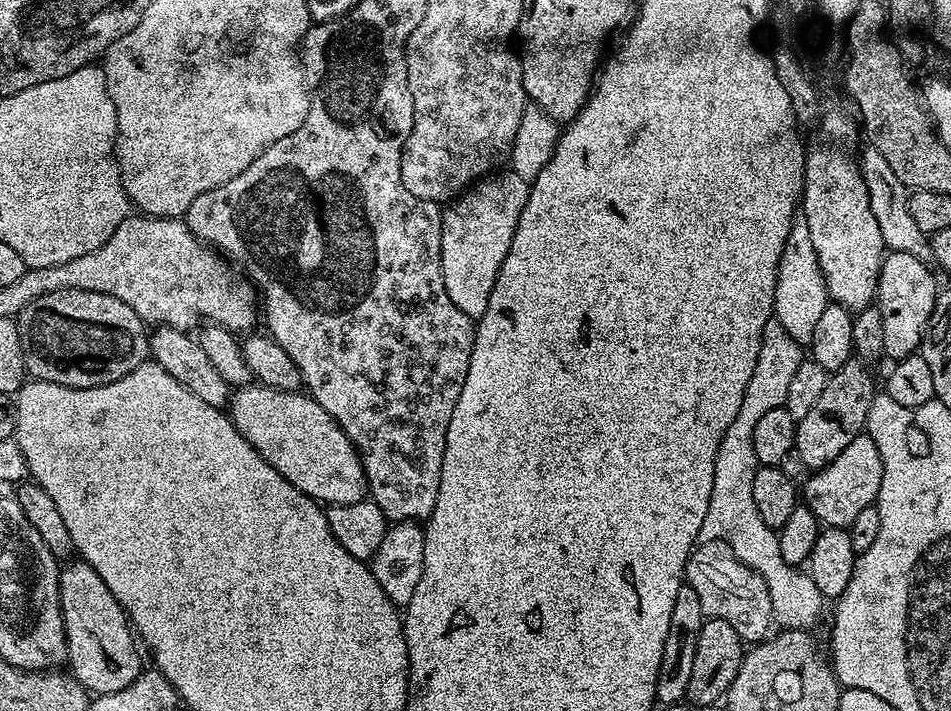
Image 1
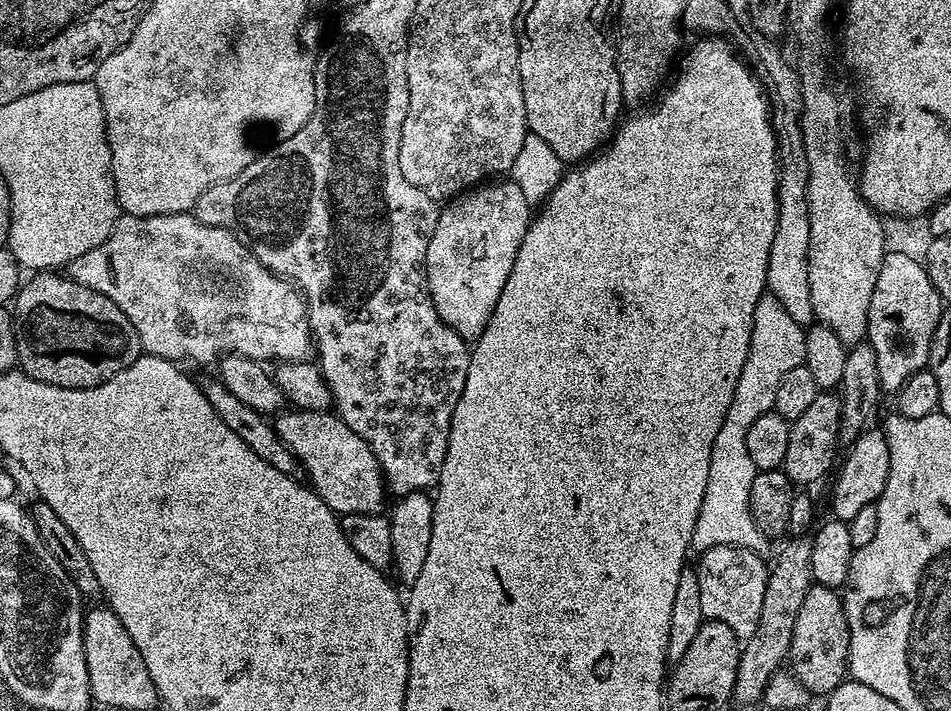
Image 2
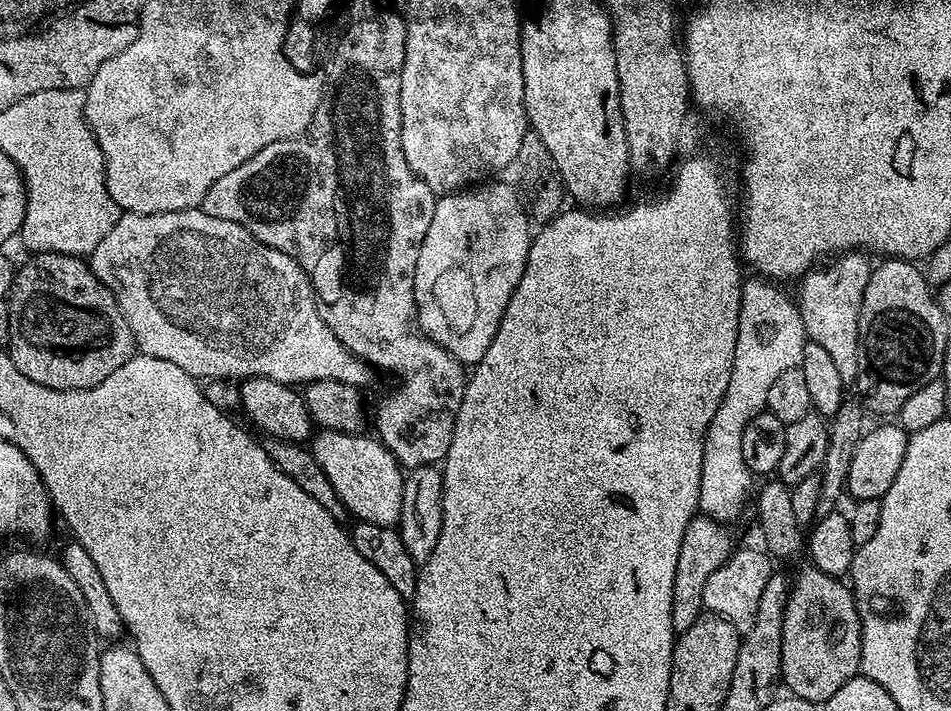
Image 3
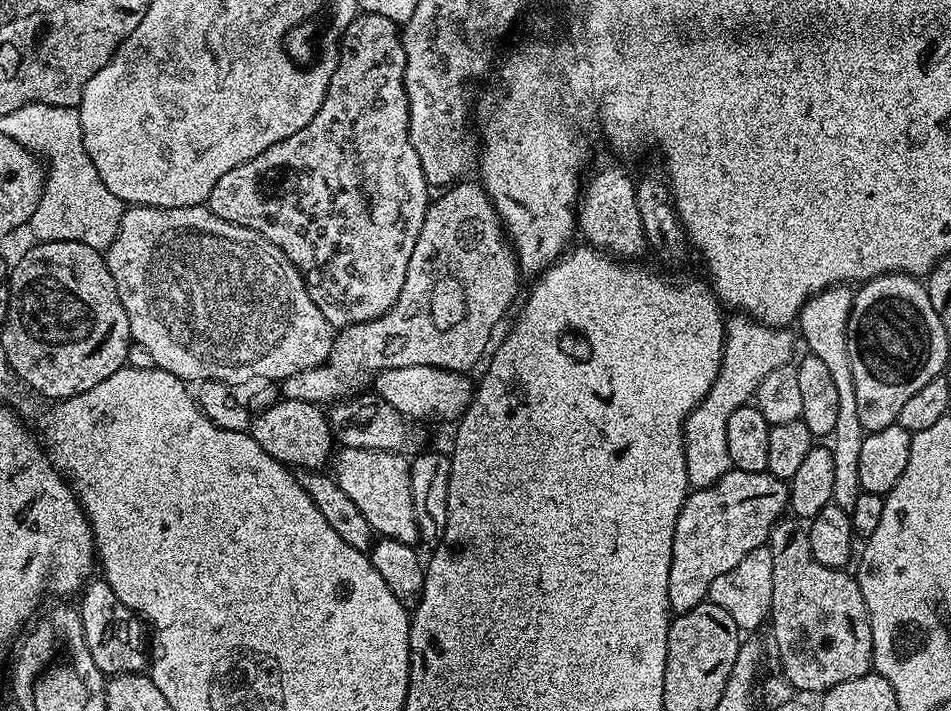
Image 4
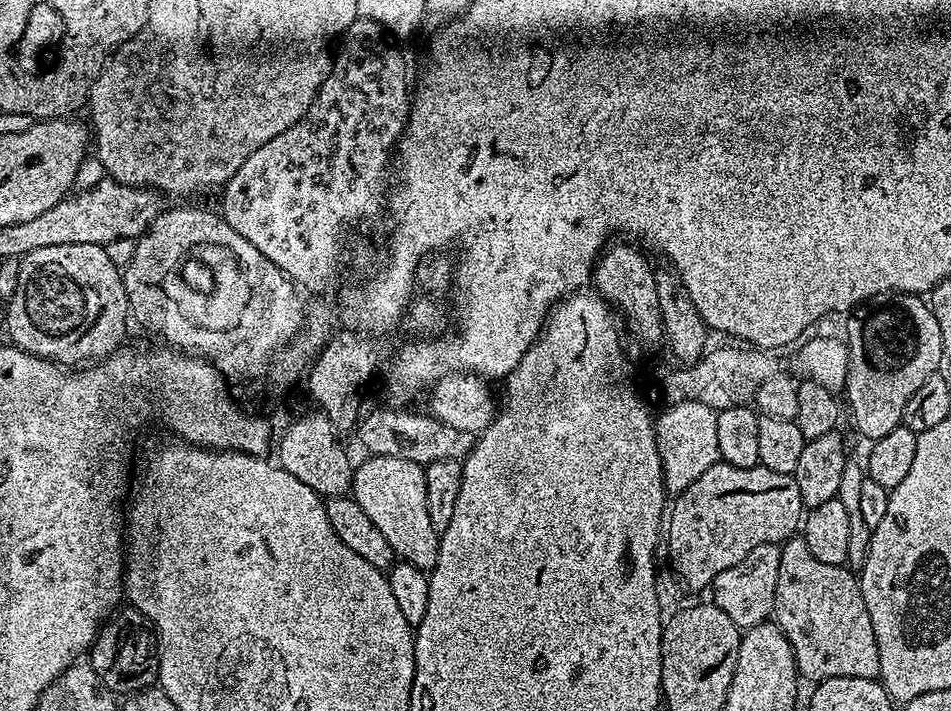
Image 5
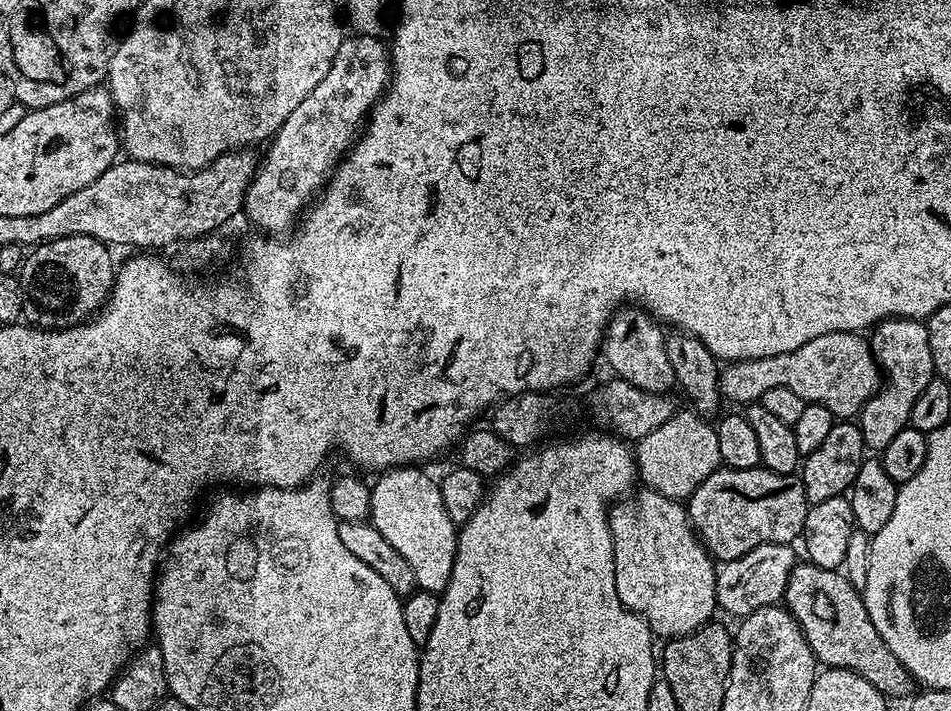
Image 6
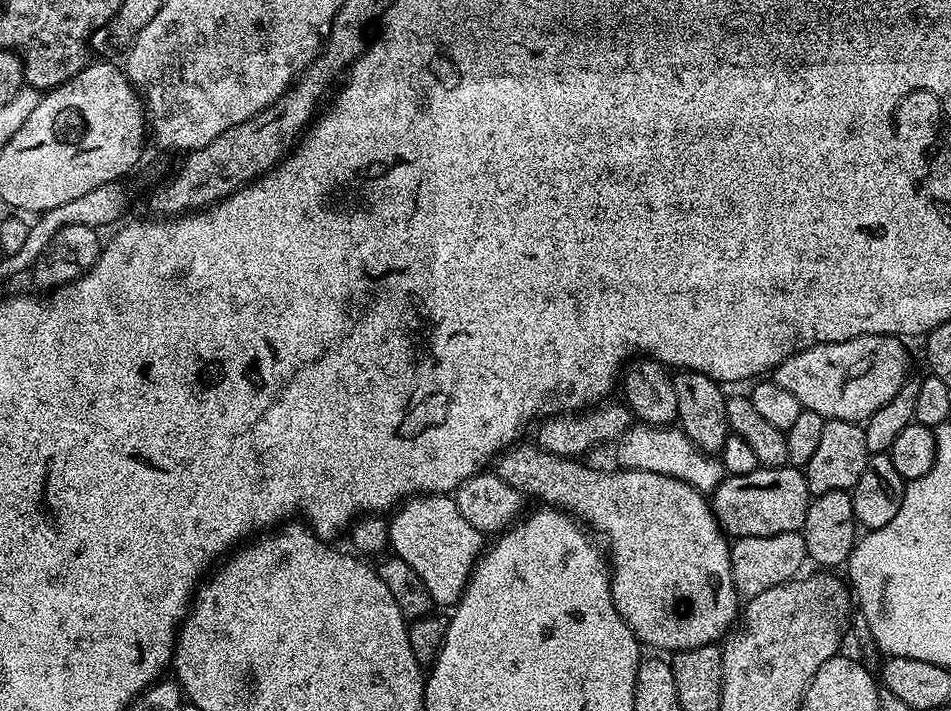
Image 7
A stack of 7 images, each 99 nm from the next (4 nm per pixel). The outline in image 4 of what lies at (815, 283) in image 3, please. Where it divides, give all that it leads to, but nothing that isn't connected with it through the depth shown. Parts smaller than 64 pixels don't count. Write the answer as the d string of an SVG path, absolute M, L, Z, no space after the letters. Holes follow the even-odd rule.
M834 284L832 287L814 294L802 306L798 317L800 336L811 355L818 357L832 375L834 387L838 390L838 419L830 437L830 447L834 454L834 494L832 503L843 512L851 513L854 502L858 502L860 483L858 482L858 454L866 435L862 422L858 422L858 398L854 398L854 374L850 370L848 353L848 319L852 309L853 289L848 284Z

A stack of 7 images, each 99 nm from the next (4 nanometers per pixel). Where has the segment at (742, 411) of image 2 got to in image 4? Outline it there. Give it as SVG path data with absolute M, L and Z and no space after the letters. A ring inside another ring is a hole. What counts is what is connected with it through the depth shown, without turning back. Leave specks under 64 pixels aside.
M740 314L727 317L724 357L718 378L706 398L702 398L702 402L688 414L684 423L686 474L693 489L709 488L732 468L730 449L726 446L726 422L730 422L730 414L734 414L734 410L755 397L762 378L766 378L770 370L778 370L778 366L793 359L792 336L788 331L787 327L769 328L767 324Z

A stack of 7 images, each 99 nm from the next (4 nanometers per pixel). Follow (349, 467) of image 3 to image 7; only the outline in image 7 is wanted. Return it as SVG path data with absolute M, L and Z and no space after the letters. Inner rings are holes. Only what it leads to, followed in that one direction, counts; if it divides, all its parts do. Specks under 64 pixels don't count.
M448 494L413 496L403 501L391 516L387 521L391 551L400 556L410 570L414 570L426 586L433 605L455 606L468 585L477 556L486 547L485 533L474 530L474 526L458 514L455 499Z

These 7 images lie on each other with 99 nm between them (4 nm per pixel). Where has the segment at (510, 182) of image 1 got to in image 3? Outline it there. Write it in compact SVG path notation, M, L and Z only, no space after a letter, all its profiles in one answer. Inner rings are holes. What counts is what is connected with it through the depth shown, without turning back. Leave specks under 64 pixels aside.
M481 182L475 186L469 186L458 192L449 192L441 195L434 206L434 218L430 218L430 226L426 230L426 238L422 238L422 250L418 250L418 266L414 266L414 302L416 303L416 323L419 331L428 339L433 340L438 346L442 346L455 360L465 366L474 366L490 350L490 342L494 342L494 334L502 322L502 314L506 314L506 306L526 270L526 258L532 245L533 229L528 229L530 216L526 211L525 201L521 193L511 188L508 184L492 184L493 182Z

